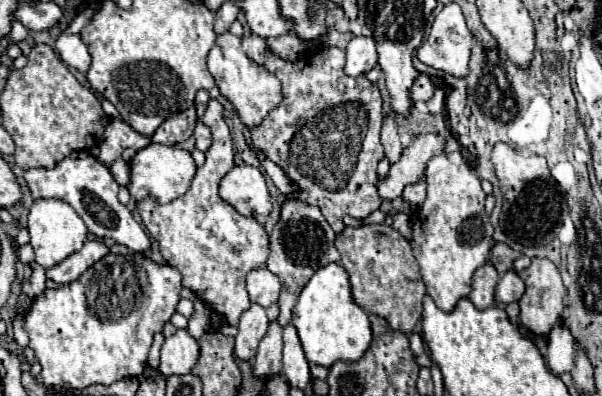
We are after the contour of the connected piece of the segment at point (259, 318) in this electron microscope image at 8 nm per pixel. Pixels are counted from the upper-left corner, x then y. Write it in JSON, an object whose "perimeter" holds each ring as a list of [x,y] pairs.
{"perimeter":[[[251,305],[241,315],[241,321],[237,325],[239,333],[235,337],[235,353],[239,359],[253,361],[257,353],[257,345],[261,337],[267,333],[267,325],[269,325],[269,319],[261,305]]]}

